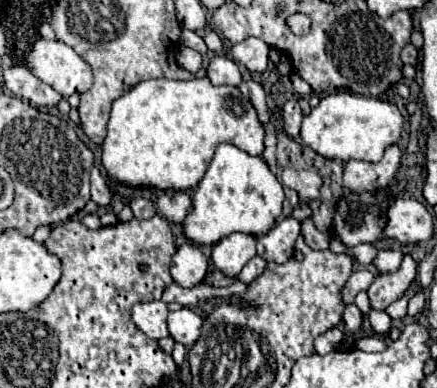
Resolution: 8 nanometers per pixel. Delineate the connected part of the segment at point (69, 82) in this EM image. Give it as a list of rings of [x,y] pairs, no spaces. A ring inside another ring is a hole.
[[[37,38],[27,62],[31,72],[63,94],[63,98],[83,94],[93,86],[93,72],[89,64],[63,42]]]

